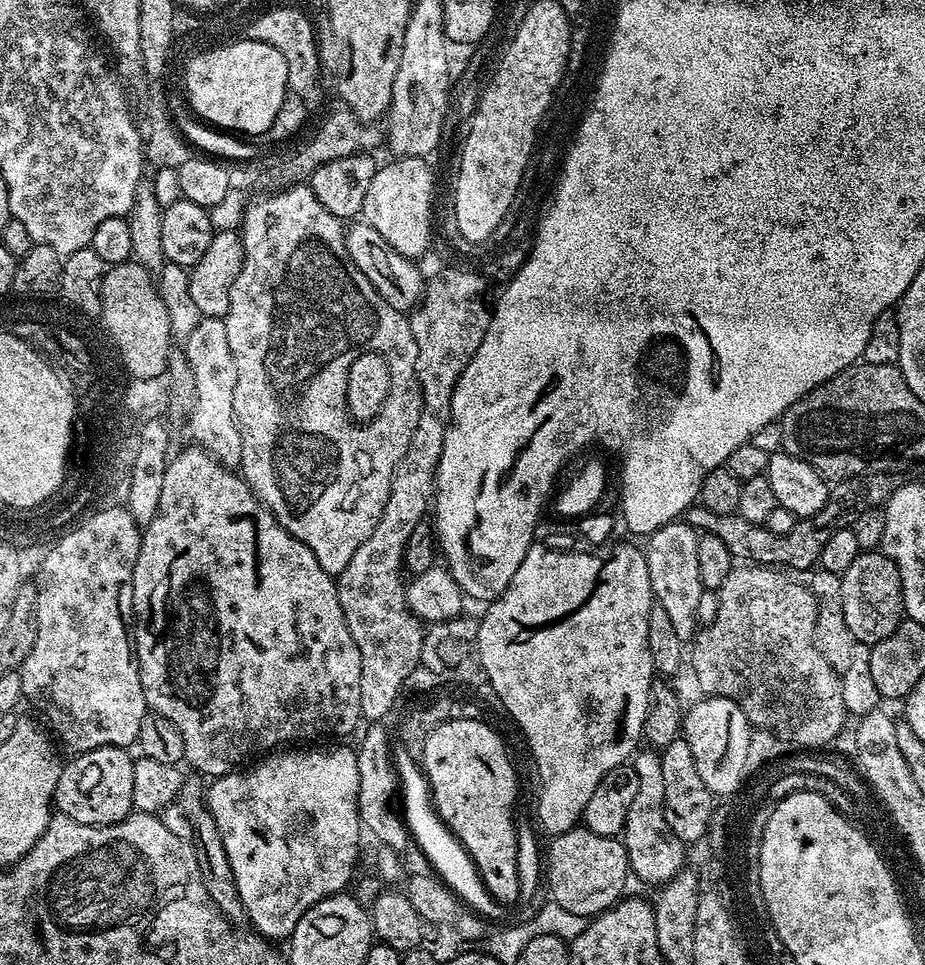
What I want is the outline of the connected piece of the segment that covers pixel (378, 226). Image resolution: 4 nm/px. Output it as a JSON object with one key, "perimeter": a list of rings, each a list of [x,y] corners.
{"perimeter":[[[401,156],[399,158],[389,159],[389,164],[381,163],[374,174],[374,182],[370,182],[370,190],[366,193],[366,202],[362,213],[363,219],[398,254],[409,258],[420,258],[424,251],[429,251],[430,241],[433,239],[432,234],[432,168],[428,165],[429,161],[423,156]]]}

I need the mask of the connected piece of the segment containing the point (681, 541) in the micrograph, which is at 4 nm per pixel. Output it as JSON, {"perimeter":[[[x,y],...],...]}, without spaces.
{"perimeter":[[[673,522],[651,533],[647,540],[644,557],[650,570],[653,601],[666,610],[678,638],[691,641],[698,631],[698,602],[706,590],[698,575],[698,533],[686,522]]]}

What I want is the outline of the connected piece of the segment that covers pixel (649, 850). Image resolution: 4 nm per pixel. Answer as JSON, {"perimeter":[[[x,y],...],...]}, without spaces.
{"perimeter":[[[637,751],[630,761],[632,768],[638,774],[638,791],[626,814],[626,826],[622,839],[628,855],[631,875],[635,879],[637,876],[644,884],[663,886],[669,880],[673,880],[685,867],[686,845],[678,838],[678,834],[674,834],[674,830],[670,830],[670,822],[666,822],[666,789],[662,778],[660,752],[644,751]]]}

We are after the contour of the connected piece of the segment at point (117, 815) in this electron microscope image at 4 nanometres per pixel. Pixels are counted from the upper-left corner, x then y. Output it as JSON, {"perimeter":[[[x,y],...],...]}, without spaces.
{"perimeter":[[[95,748],[73,755],[72,761],[60,769],[54,797],[59,815],[74,818],[83,824],[117,824],[133,811],[133,757],[122,748]]]}

